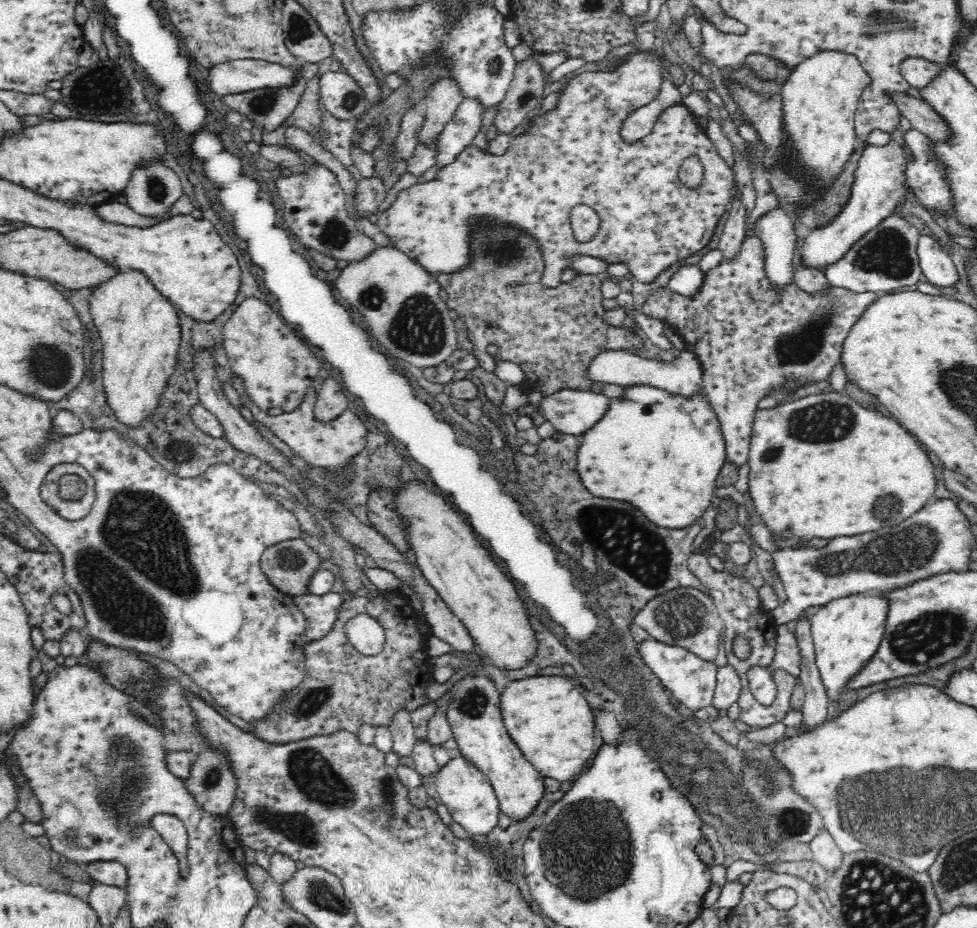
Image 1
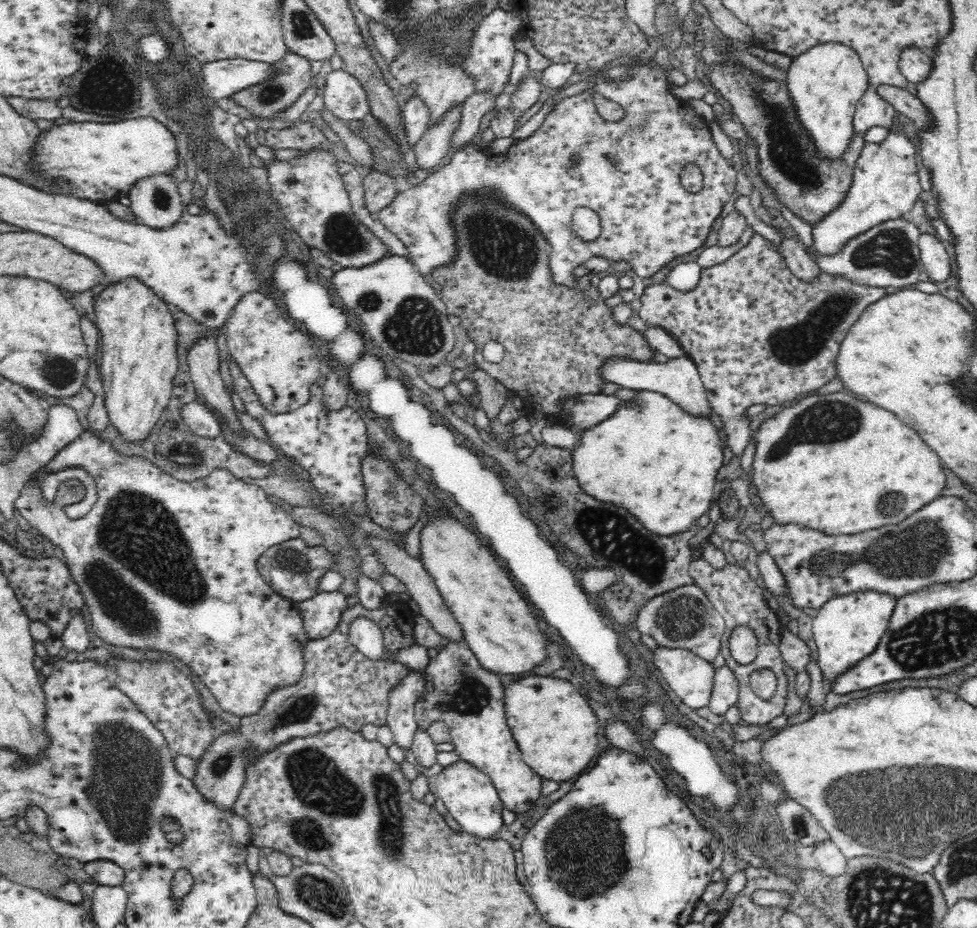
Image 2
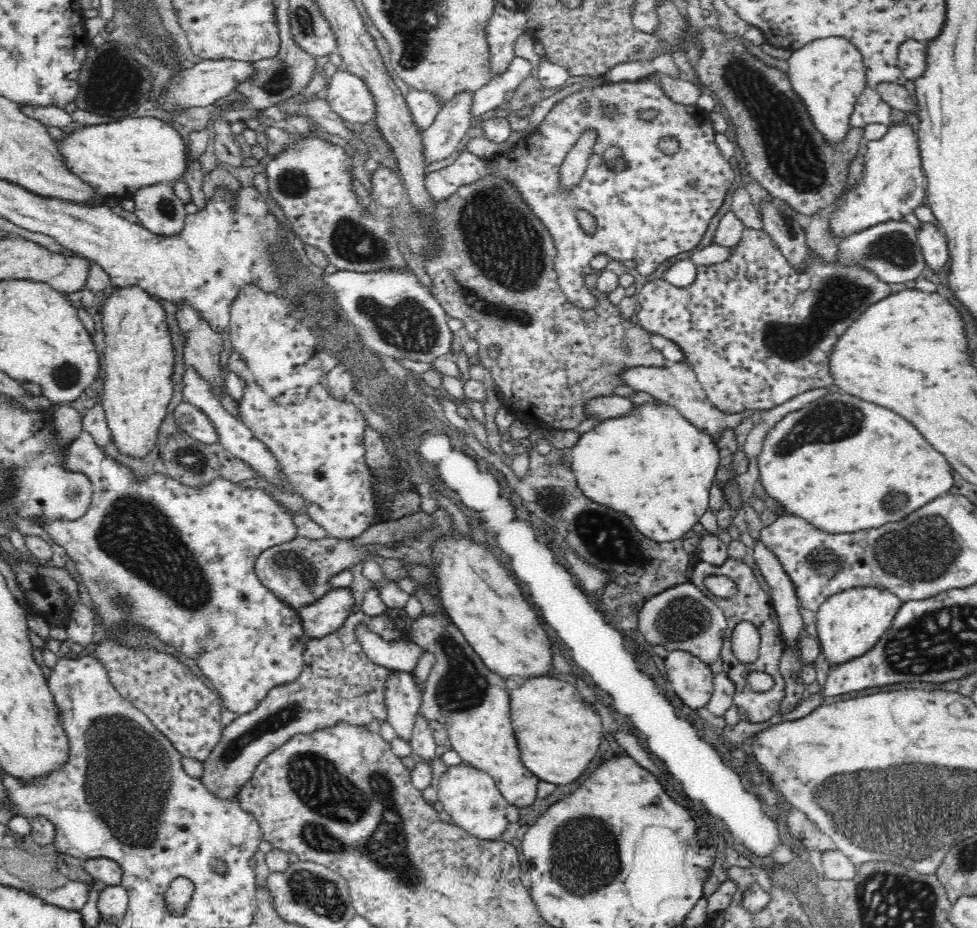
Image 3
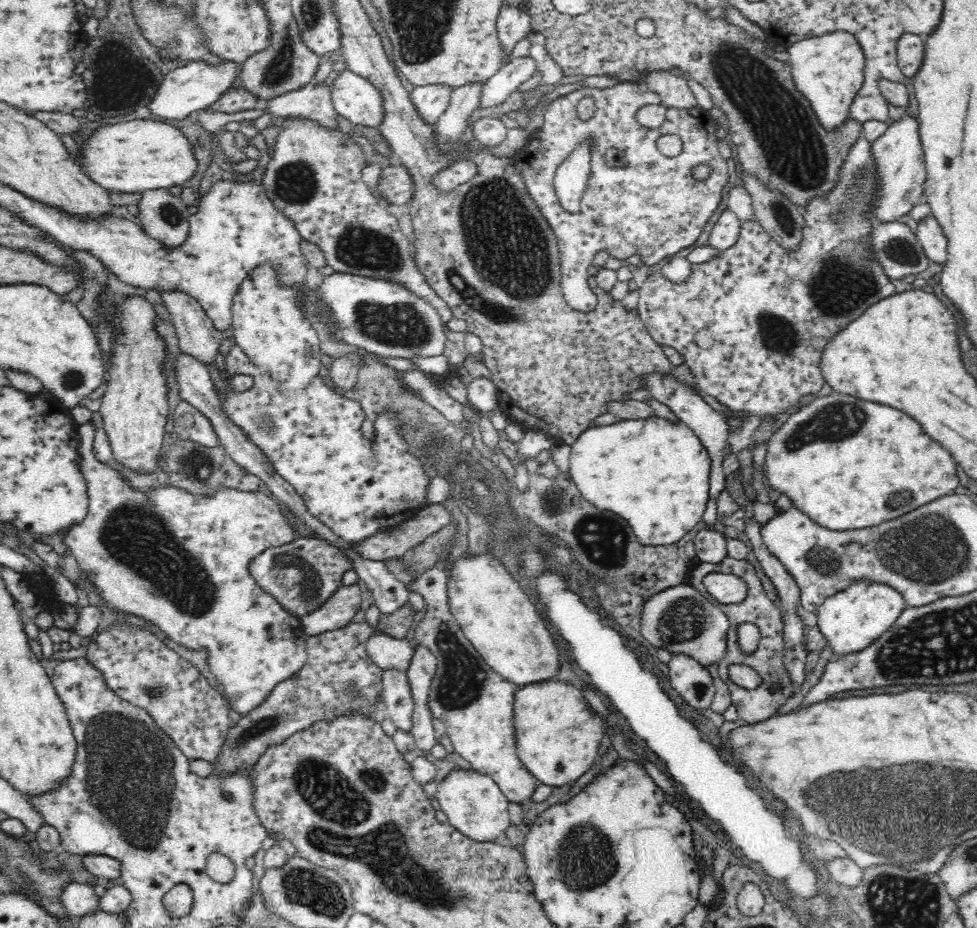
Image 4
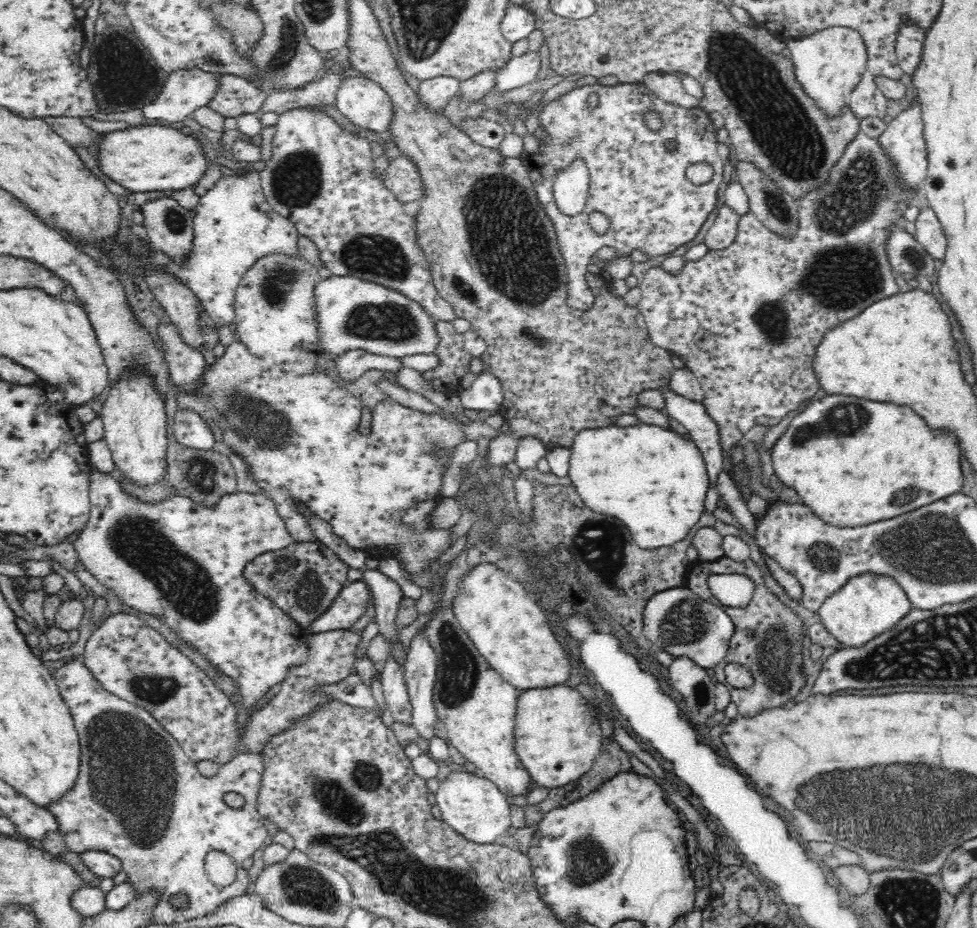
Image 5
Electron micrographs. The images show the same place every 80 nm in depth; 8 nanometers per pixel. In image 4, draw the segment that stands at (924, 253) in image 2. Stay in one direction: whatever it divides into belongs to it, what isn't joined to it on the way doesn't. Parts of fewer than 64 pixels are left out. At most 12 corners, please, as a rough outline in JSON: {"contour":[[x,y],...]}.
{"contour":[[930,213],[915,237],[928,258],[943,264],[947,237]]}

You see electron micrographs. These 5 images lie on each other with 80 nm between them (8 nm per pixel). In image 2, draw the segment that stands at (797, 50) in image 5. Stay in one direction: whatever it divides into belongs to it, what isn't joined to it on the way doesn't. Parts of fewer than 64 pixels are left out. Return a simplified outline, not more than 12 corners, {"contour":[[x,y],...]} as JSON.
{"contour":[[840,41],[788,65],[787,85],[823,158],[838,158],[869,80]]}

